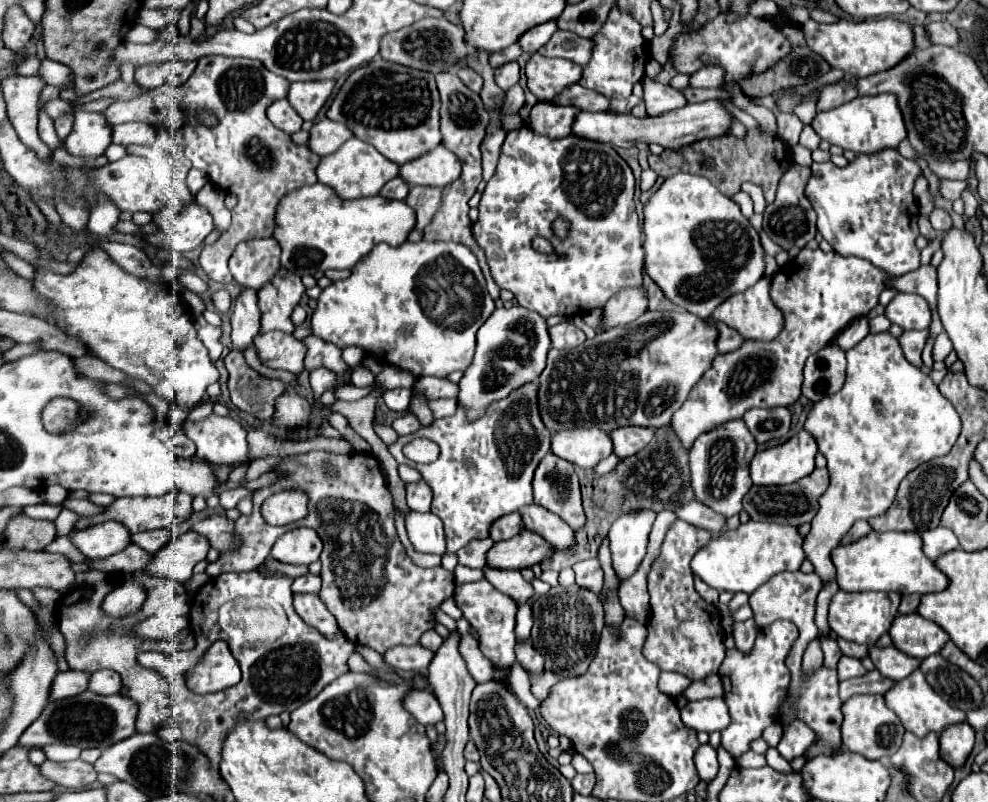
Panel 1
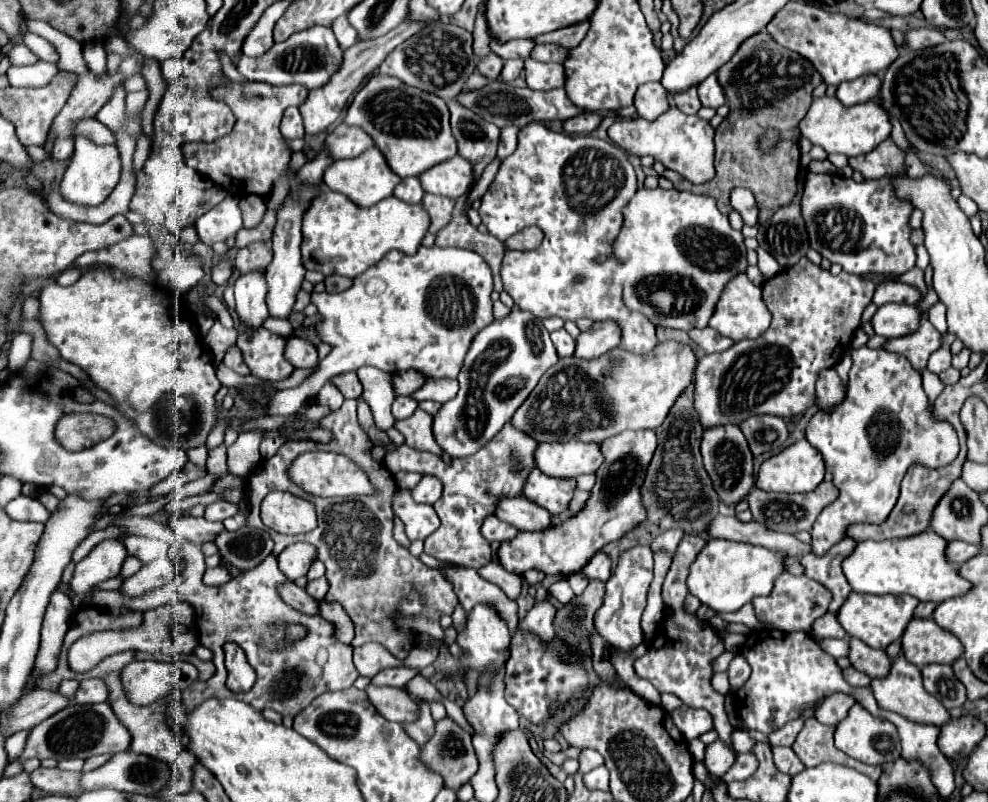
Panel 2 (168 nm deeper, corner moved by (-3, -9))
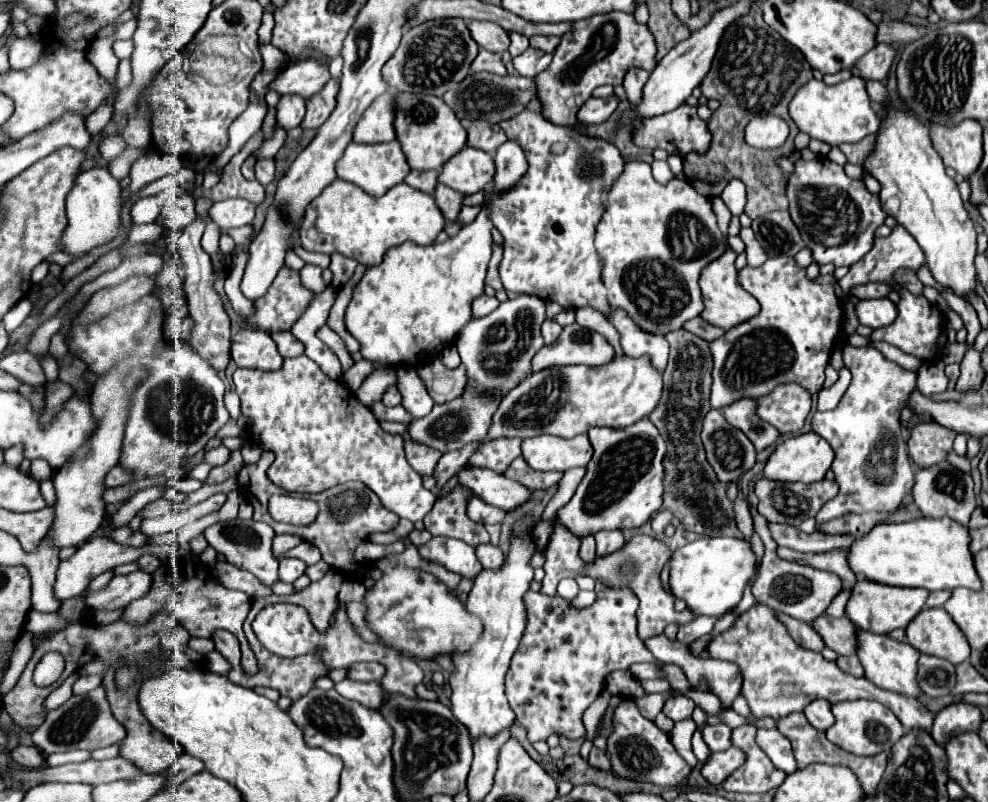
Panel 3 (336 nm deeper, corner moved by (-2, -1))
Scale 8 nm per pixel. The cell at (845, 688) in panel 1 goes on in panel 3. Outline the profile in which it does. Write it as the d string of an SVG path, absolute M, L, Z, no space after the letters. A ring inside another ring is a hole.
M825 699L813 701L811 705L805 707L803 713L807 715L807 719L809 719L811 725L815 725L817 729L823 729L823 731L829 729L833 725L833 721L835 721L835 717L831 713L831 703L825 701Z

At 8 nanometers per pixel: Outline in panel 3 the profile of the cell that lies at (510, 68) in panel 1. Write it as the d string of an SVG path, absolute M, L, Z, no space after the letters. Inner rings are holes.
M509 33L509 37L511 37L511 45L509 45L511 57L521 55L529 47L529 39L525 35L521 35L521 33Z

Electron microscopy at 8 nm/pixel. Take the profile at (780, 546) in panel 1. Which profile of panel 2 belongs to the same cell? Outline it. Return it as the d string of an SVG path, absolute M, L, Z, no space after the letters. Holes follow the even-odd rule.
M710 539L706 547L698 553L696 561L690 565L690 575L686 579L688 591L708 605L716 613L736 611L750 603L754 597L768 595L774 587L774 579L784 571L784 555L758 545L736 543L736 541L714 541Z

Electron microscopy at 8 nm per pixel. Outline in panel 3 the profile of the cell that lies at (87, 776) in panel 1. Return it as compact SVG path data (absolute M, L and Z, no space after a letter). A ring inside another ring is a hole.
M19 745L11 751L11 757L25 769L41 769L45 763L45 759L41 757L41 751L37 747L21 747Z

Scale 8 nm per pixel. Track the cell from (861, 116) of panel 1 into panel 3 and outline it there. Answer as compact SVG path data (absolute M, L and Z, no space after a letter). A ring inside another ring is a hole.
M851 77L831 87L823 81L809 81L809 85L803 85L789 103L789 115L797 123L799 131L807 133L813 139L825 141L831 147L839 147L843 143L857 143L863 137L877 133L881 125L881 117L867 95L865 81L857 77Z

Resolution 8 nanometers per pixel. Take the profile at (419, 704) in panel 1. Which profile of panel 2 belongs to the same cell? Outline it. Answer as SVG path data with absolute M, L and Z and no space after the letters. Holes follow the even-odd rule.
M370 685L366 687L366 695L370 697L370 703L378 709L378 713L386 717L388 721L396 721L396 723L408 721L410 723L418 717L416 703L402 689Z

